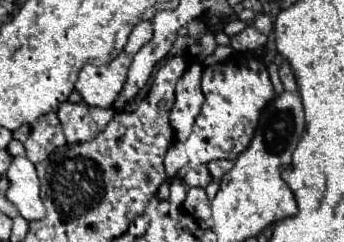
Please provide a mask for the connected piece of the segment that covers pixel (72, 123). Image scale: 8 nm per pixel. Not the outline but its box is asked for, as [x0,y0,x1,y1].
[58,102,112,144]

